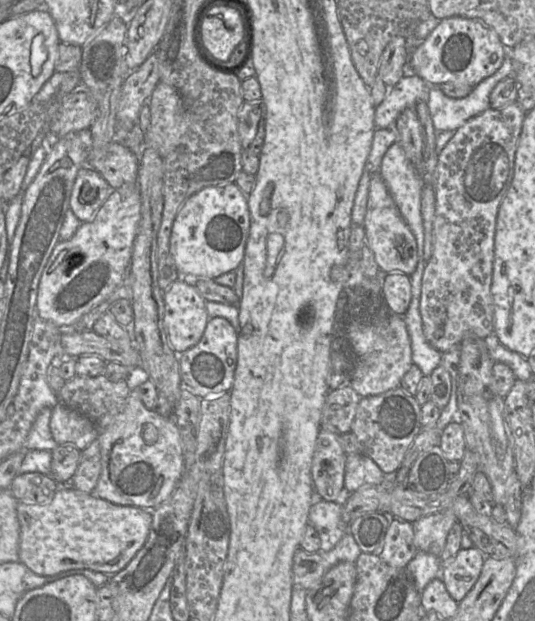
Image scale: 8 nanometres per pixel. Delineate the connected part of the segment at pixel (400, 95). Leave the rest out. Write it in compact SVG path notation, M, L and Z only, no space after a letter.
M408 71L376 107L375 128L393 128L406 108L416 107L419 101L428 103L430 87L424 79Z

